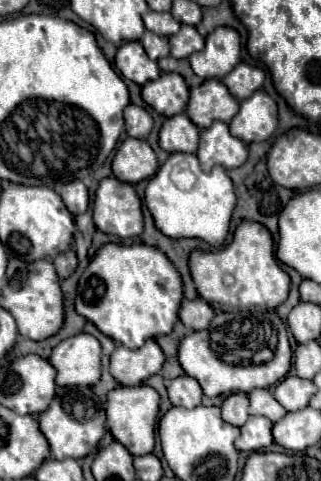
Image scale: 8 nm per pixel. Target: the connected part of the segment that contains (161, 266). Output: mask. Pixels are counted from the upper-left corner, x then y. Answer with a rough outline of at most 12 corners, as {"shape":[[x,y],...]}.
{"shape":[[109,242],[75,310],[137,350],[173,330],[181,276],[161,250]]}

